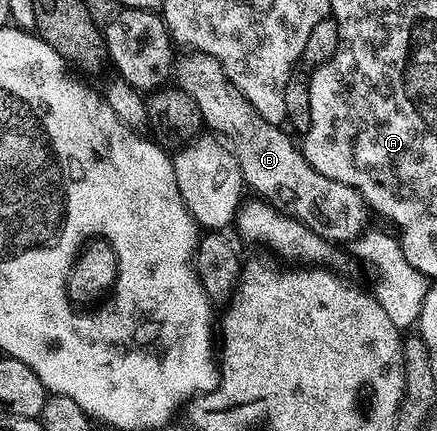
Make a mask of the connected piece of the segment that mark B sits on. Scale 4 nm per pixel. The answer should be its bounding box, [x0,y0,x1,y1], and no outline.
[174,52,370,244]

